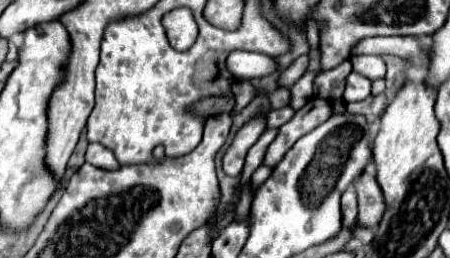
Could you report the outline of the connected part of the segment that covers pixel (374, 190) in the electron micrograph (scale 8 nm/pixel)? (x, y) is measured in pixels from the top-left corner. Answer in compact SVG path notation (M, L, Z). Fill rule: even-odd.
M363 173L355 181L357 189L357 199L359 199L359 215L357 215L357 225L355 227L365 227L365 229L375 229L379 227L379 221L385 213L385 201L379 183L375 177L369 177Z

